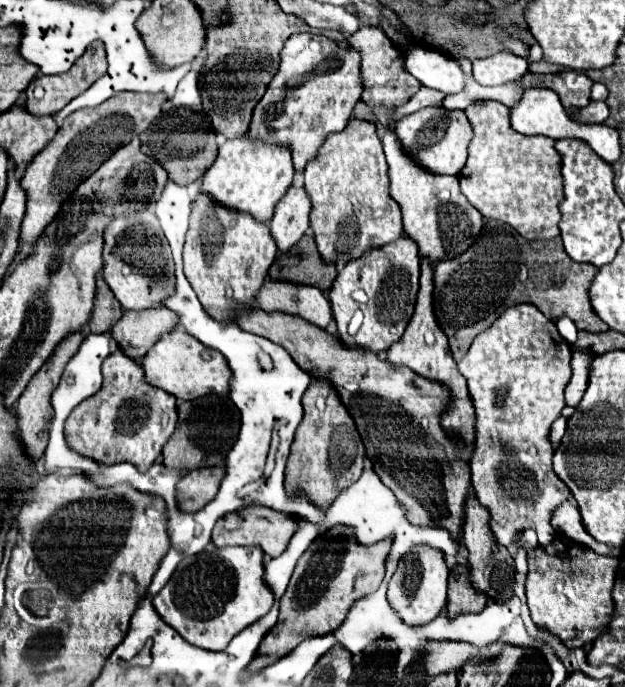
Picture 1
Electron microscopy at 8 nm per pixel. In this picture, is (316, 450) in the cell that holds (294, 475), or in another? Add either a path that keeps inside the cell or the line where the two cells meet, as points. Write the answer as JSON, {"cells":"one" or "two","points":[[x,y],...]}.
{"cells":"one","points":[[304,460]]}

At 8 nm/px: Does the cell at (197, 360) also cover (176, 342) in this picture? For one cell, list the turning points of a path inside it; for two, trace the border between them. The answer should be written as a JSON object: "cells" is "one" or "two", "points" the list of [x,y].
{"cells":"one","points":[[185,353]]}

